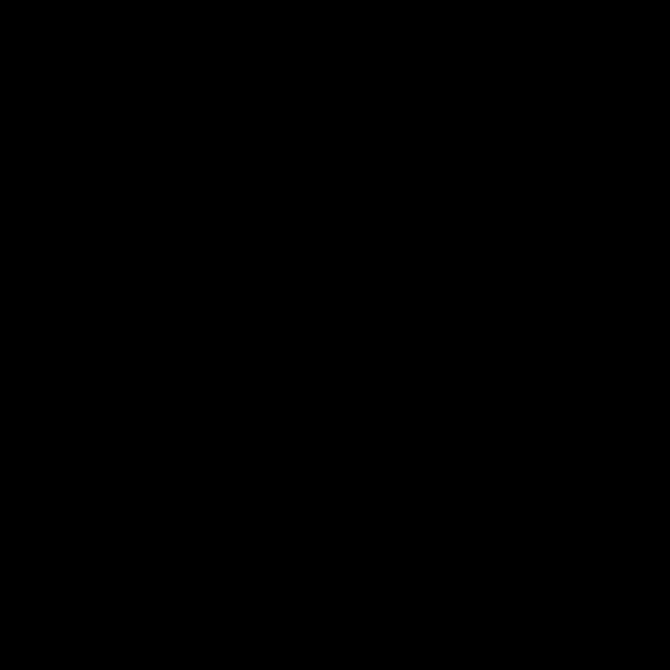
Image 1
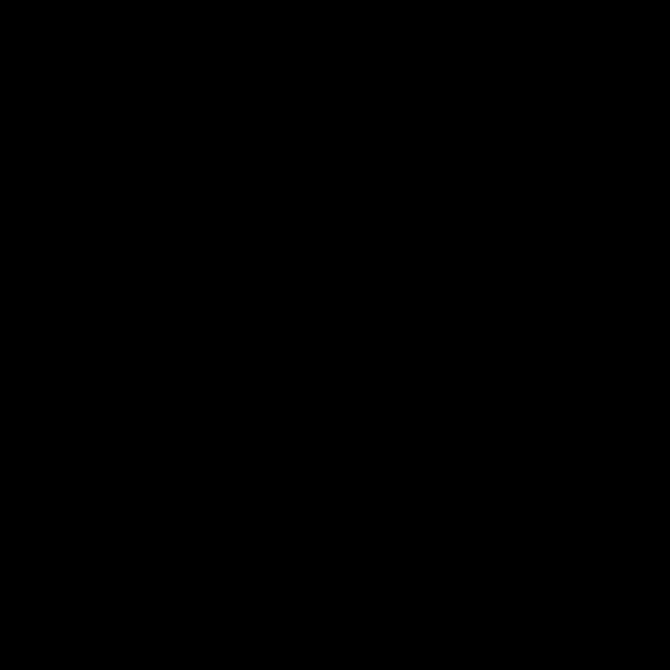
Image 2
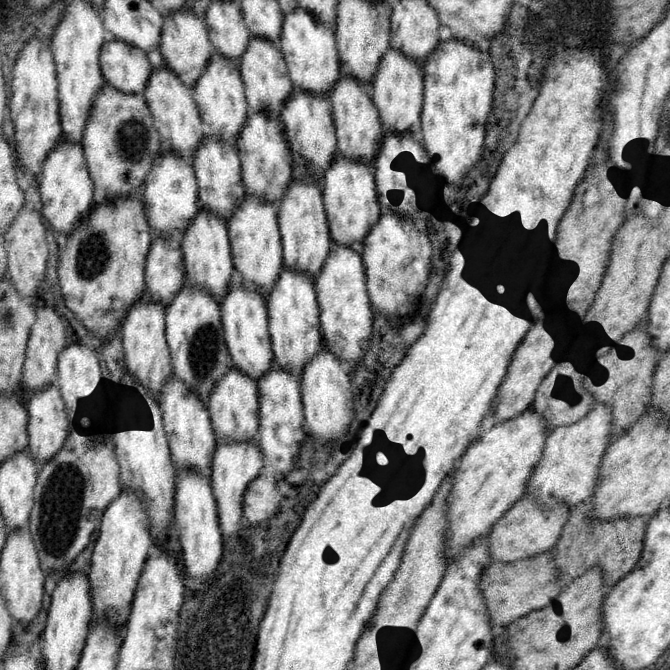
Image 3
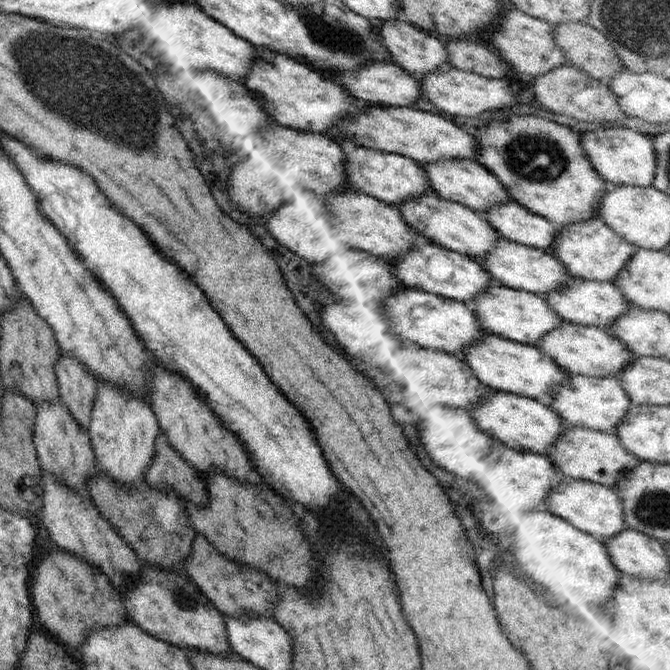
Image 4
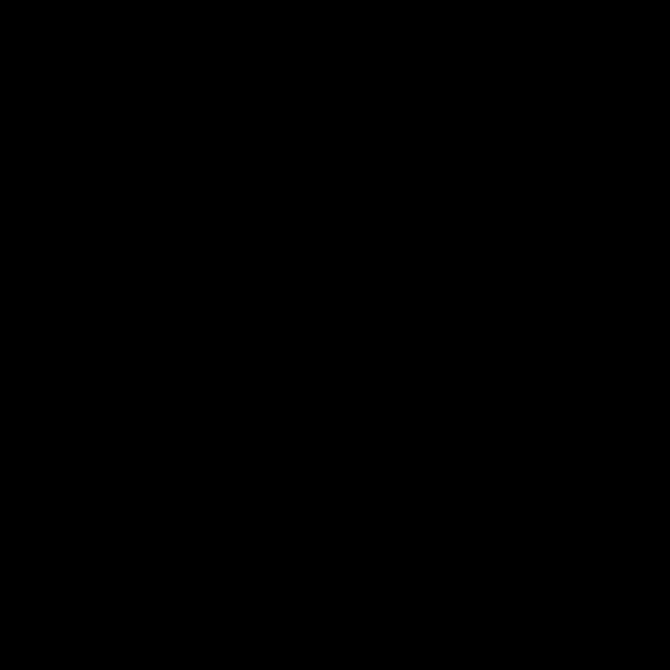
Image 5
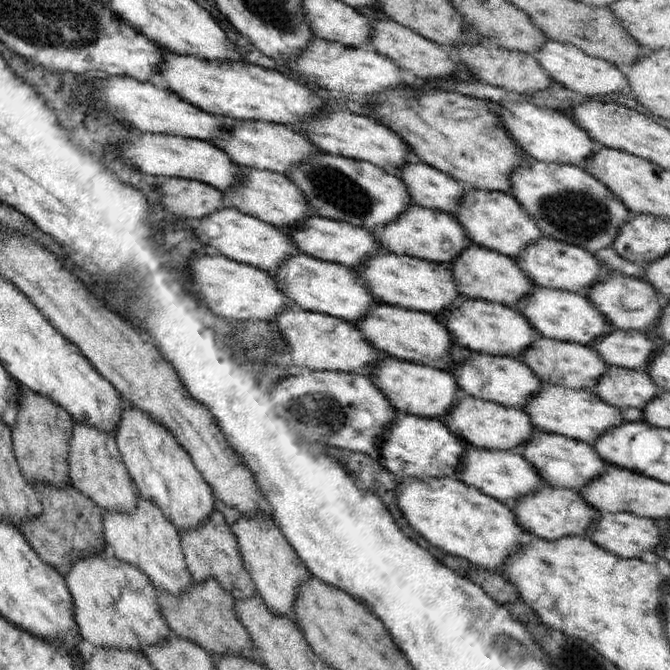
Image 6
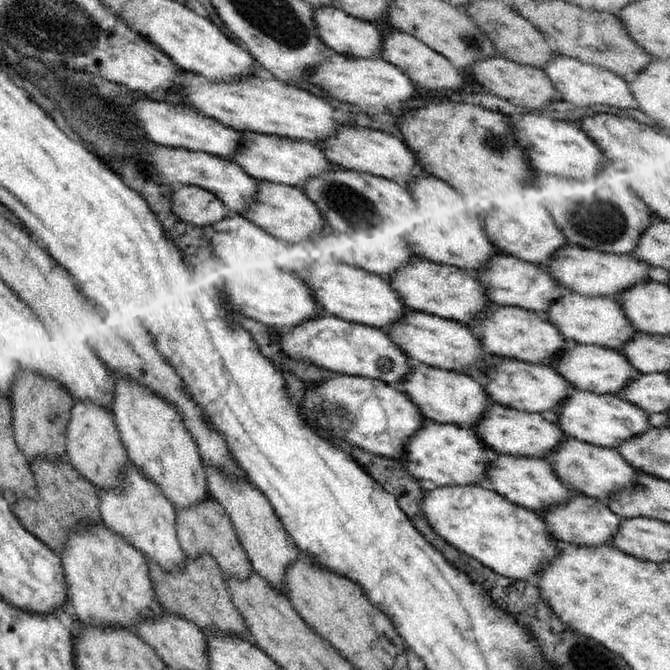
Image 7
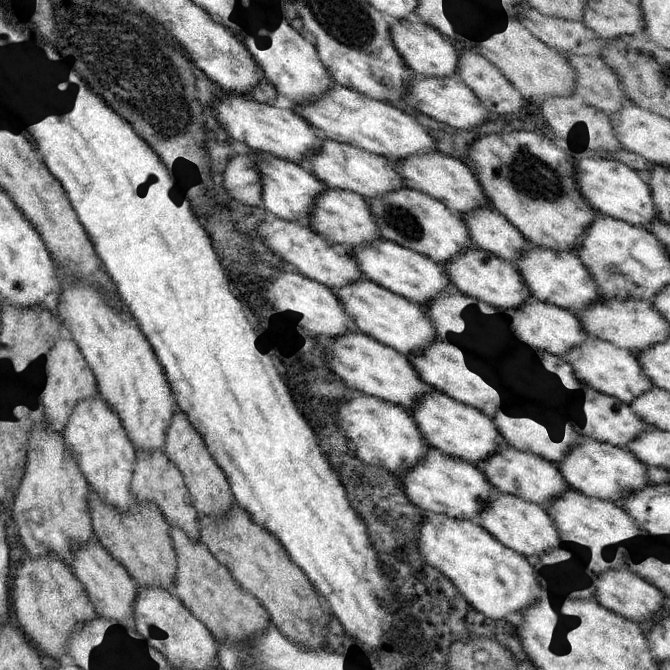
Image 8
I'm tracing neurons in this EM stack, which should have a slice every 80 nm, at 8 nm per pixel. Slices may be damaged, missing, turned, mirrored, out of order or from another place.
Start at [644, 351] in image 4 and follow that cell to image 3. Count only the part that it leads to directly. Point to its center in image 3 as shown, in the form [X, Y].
[220, 93]

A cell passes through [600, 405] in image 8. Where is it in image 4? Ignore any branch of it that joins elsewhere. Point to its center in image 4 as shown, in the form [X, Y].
[648, 380]

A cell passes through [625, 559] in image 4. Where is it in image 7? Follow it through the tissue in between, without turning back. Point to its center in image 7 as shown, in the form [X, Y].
[585, 522]

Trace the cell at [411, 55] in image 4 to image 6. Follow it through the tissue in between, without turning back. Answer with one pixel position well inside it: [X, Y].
[332, 20]

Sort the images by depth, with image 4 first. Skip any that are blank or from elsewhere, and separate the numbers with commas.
4, 8, 3, 7, 6

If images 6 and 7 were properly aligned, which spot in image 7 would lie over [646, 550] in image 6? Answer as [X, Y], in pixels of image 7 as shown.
[659, 553]

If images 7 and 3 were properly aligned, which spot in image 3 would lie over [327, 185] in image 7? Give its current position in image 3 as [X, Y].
[195, 396]

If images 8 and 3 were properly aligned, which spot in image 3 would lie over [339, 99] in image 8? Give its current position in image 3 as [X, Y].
[133, 457]

